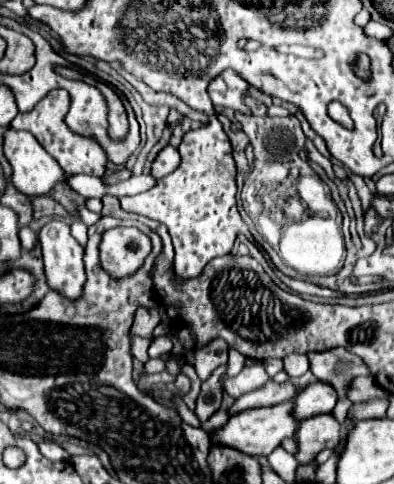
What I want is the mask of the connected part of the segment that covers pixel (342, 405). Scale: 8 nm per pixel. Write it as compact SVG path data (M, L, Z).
M345 399L345 401L338 400L335 408L332 411L332 415L342 425L342 427L345 424L345 421L347 419L347 413L351 405L352 402L349 399Z

